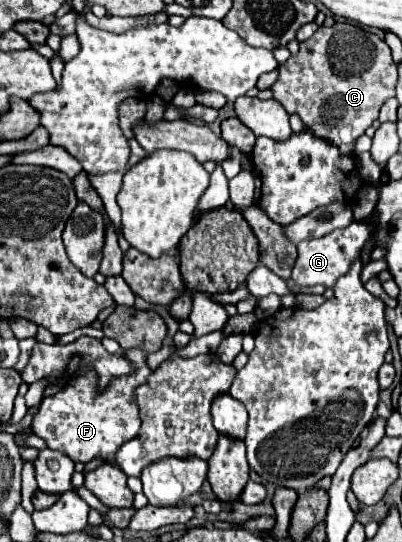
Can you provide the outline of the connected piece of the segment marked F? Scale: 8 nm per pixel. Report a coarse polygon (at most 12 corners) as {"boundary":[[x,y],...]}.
{"boundary":[[126,351],[134,377],[94,397],[82,377],[46,397],[30,431],[74,463],[116,451],[138,435],[134,389],[152,373]]}

